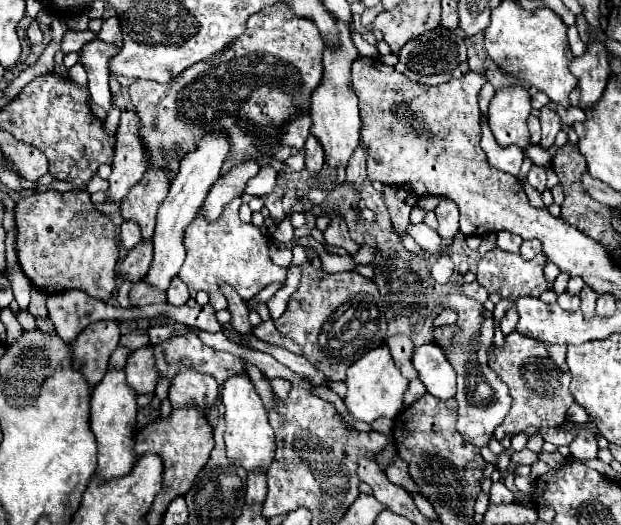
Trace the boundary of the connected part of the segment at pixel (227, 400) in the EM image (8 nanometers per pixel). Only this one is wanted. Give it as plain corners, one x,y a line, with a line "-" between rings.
235,375
235,377
227,379
221,389
221,401
227,409
225,411
227,457
231,457
233,463
245,467
249,473
255,469
267,469
271,465
273,455
275,455
273,429
267,421
267,411
263,407
263,401
261,401
259,393
255,391
255,385
251,383
249,375

